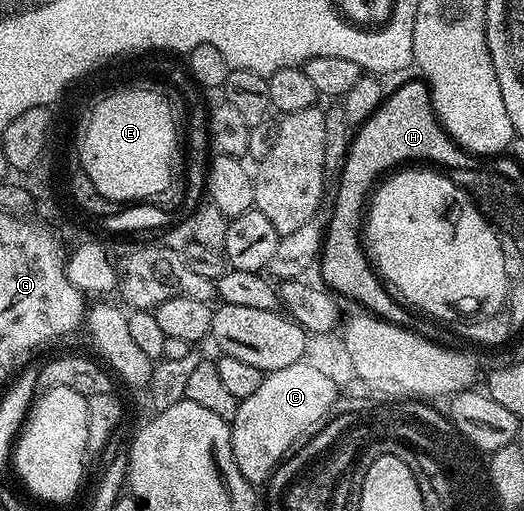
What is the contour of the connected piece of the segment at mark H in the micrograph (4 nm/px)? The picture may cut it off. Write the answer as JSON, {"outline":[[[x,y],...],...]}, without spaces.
{"outline":[[[416,81],[401,85],[394,94],[392,91],[385,101],[382,102],[381,107],[367,121],[360,123],[356,127],[357,135],[351,138],[351,141],[348,143],[346,160],[342,166],[341,175],[335,182],[335,185],[337,185],[337,195],[333,198],[333,215],[327,218],[327,225],[324,229],[324,242],[321,245],[319,259],[319,271],[321,270],[322,278],[320,281],[334,295],[340,296],[342,299],[345,297],[350,298],[353,302],[358,302],[361,305],[358,307],[362,311],[372,314],[375,318],[380,318],[382,322],[389,322],[392,326],[404,326],[406,328],[416,327],[418,315],[410,312],[394,297],[390,287],[379,277],[366,247],[363,245],[363,219],[367,214],[367,203],[370,201],[371,191],[382,175],[392,171],[394,168],[400,167],[402,164],[432,164],[434,167],[444,168],[449,172],[456,172],[472,167],[475,162],[474,155],[464,150],[445,131],[445,127],[442,126],[437,118],[437,113],[433,107],[433,98],[429,95],[428,85],[424,81]]]}

